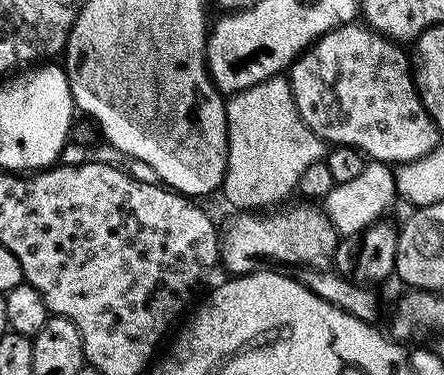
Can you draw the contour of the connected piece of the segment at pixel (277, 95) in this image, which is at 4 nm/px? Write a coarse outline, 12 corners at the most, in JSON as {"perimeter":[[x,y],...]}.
{"perimeter":[[286,76],[230,96],[221,194],[278,204],[326,142]]}

